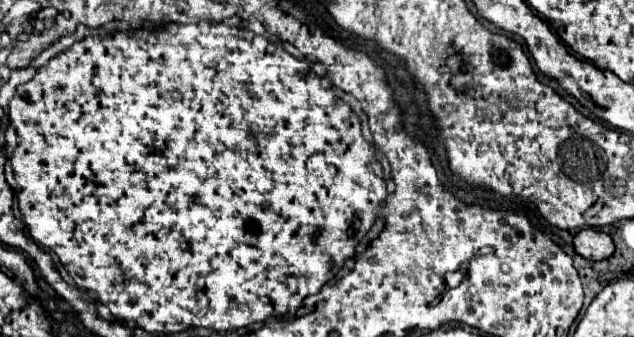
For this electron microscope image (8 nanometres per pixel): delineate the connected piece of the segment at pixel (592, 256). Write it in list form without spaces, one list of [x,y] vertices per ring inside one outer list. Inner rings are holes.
[[[593,228],[581,230],[581,232],[573,238],[573,246],[575,246],[575,252],[577,252],[579,256],[583,256],[585,260],[589,260],[589,262],[607,260],[607,258],[611,258],[613,252],[615,252],[611,236],[605,234],[605,232],[593,230]]]

